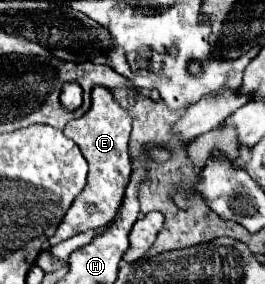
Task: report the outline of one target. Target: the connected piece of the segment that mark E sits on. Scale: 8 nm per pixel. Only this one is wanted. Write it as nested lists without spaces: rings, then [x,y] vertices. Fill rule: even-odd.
[[[95,87],[91,93],[91,99],[93,99],[91,109],[79,121],[71,121],[71,125],[63,129],[63,133],[79,145],[83,157],[87,159],[89,177],[87,177],[87,185],[83,193],[79,193],[79,197],[75,199],[75,205],[71,205],[71,209],[65,213],[57,233],[49,237],[51,245],[61,243],[81,231],[105,227],[107,223],[111,223],[123,205],[125,189],[129,185],[131,163],[127,153],[127,141],[131,135],[131,117],[127,115],[125,109],[117,105],[109,89]]]

